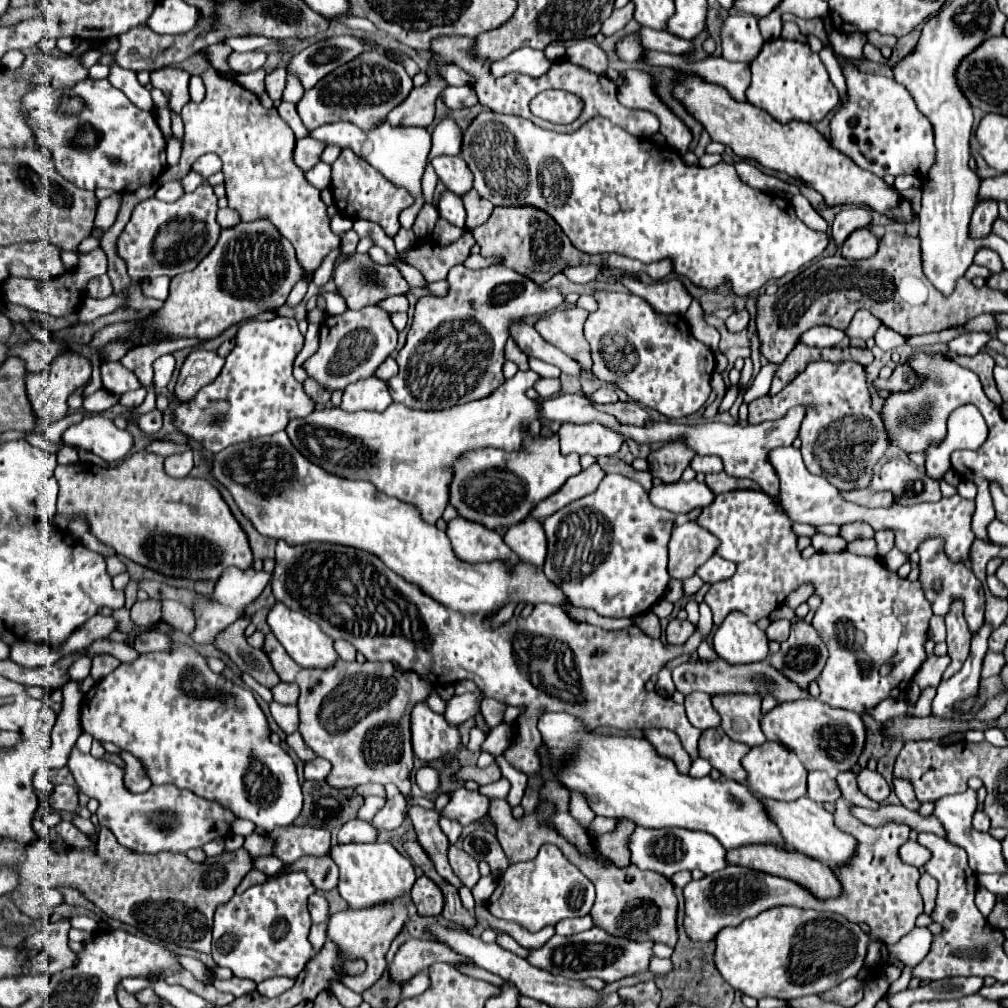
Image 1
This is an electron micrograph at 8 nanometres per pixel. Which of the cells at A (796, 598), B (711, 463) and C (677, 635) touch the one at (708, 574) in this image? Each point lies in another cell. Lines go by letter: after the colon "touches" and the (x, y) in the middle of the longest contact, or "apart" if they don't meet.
A: apart
B: apart
C: apart

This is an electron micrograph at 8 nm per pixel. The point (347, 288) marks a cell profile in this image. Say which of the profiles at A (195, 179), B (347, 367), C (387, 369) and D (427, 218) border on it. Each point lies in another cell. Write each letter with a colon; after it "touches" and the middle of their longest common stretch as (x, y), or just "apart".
A: apart
B: touches (362, 307)
C: apart
D: apart

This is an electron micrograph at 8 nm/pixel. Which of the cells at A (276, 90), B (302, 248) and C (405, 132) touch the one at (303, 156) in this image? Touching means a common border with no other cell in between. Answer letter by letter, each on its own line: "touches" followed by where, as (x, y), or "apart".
A: apart
B: touches (293, 158)
C: touches (317, 139)

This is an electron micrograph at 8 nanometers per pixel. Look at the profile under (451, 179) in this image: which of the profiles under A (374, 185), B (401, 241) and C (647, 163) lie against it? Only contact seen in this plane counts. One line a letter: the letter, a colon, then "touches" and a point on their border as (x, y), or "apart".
A: apart
B: apart
C: touches (468, 169)

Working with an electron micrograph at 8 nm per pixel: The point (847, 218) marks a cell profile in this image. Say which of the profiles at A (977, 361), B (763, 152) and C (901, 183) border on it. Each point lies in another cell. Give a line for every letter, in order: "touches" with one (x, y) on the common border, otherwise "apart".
A: apart
B: touches (859, 205)
C: apart

